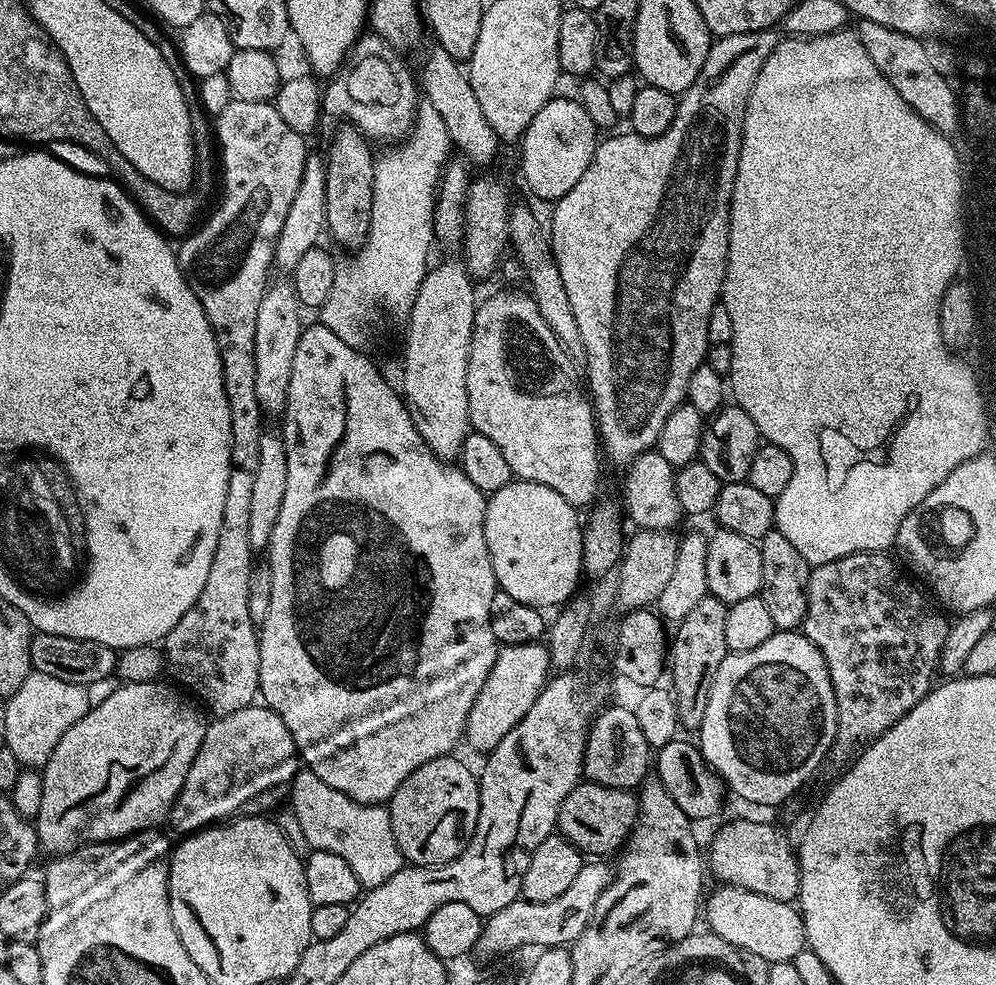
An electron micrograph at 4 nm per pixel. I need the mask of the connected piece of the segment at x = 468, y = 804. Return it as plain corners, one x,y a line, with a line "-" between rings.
449,754
426,762
426,766
418,766
418,770
414,770
414,774
410,774
410,778
406,778
402,786
394,790
391,800
387,801
390,826
394,826
394,838
409,865
432,868
435,864
450,862
458,858
458,854
462,854
462,850
468,845
468,839
474,834
480,809
480,781
475,771
471,772
456,758

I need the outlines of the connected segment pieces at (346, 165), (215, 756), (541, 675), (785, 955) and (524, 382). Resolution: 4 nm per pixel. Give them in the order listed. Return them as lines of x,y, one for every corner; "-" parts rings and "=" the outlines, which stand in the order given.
340,126
332,145
328,148
326,155
326,225
327,235
333,236
344,248
359,249
361,244
366,242
370,230
370,218
372,217
372,203
374,202
374,170
376,162
374,159
373,145
366,139
365,133
355,126
=
266,706
234,710
234,714
213,719
207,725
193,765
173,803
170,823
180,834
191,834
217,822
271,813
275,804
289,795
297,771
294,738
274,710
=
544,642
531,644
506,644
496,653
496,661
474,702
464,727
467,743
472,743
481,754
487,754
526,718
526,710
534,706
538,694
550,679
553,671
548,645
=
716,886
712,897
706,900
707,927
718,929
722,938
741,952
750,951
769,961
770,964
790,962
805,951
804,920
791,903
783,904
774,898
754,894
750,890
731,886
=
527,291
496,292
489,300
481,299
477,303
470,358
466,366
468,423
475,432
486,434
486,438
502,450
515,479
550,486
550,490
558,490
566,502
580,510
583,504
591,505
597,499
602,444
598,439
591,399
576,372
577,365
573,364
566,350
562,350
558,338
554,338
542,314
538,314
538,306

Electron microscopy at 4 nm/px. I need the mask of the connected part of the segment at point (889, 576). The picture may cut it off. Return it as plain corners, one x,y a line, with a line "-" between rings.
855,552
834,562
817,564
808,574
808,605
802,631
818,646
834,686
836,741
832,744
830,764
832,760
836,770
851,764
873,740
905,716
932,691
938,676
949,621
944,620
945,613
923,591
920,593
904,577
905,569
901,568
884,552

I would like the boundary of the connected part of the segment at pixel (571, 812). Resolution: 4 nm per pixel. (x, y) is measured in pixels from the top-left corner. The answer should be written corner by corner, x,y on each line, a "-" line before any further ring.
581,782
566,794
556,826
559,835
570,841
585,857
608,858
611,852
619,853
632,835
639,809
640,801
635,791

